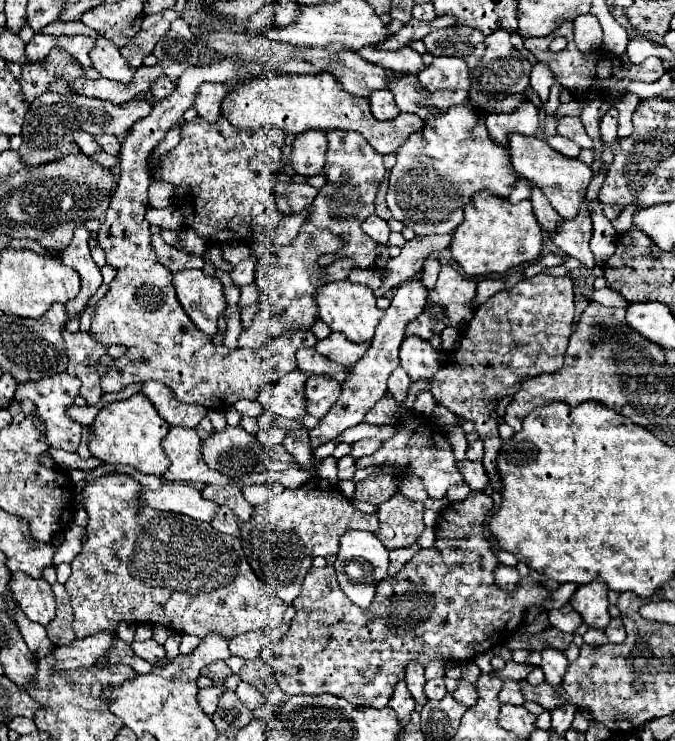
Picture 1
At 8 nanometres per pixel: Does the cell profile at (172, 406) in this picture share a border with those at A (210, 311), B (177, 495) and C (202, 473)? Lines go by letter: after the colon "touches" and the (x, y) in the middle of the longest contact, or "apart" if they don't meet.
A: apart
B: apart
C: touches (183, 426)

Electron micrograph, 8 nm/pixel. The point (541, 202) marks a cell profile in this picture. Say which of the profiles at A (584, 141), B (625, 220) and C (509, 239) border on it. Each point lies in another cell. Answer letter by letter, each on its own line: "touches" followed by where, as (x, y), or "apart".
A: apart
B: apart
C: touches (535, 216)

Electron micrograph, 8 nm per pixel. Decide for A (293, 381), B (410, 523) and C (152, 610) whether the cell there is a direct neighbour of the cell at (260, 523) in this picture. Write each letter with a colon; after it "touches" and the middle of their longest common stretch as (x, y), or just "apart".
A: apart
B: touches (379, 520)
C: touches (248, 562)

